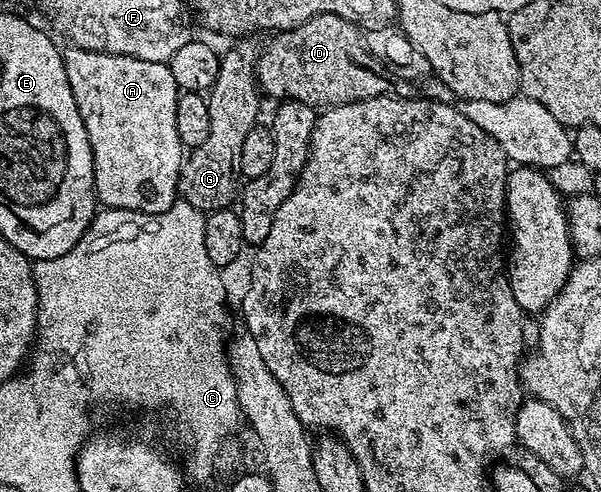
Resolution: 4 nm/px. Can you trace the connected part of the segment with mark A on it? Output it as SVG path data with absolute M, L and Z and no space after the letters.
M76 47L64 50L67 83L75 95L79 115L87 127L87 139L93 152L93 189L106 209L130 209L137 212L167 211L178 200L177 180L183 164L183 146L175 131L175 107L179 90L175 75L166 63L147 63L127 55L111 55Z

